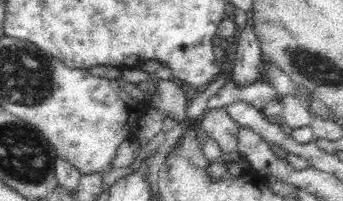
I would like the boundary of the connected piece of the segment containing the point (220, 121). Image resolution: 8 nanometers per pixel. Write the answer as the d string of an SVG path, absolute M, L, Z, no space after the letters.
M226 106L207 110L201 116L201 128L205 134L217 142L221 149L221 156L238 152L237 139L240 128L228 115Z

